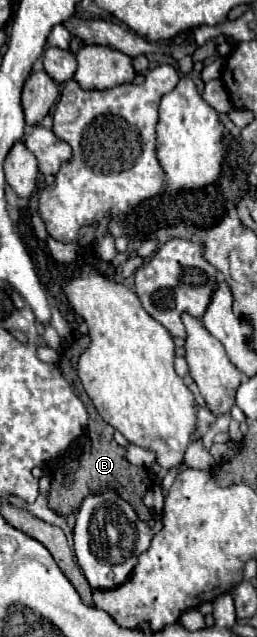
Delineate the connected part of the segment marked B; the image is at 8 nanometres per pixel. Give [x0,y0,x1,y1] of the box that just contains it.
[48,336,152,522]

